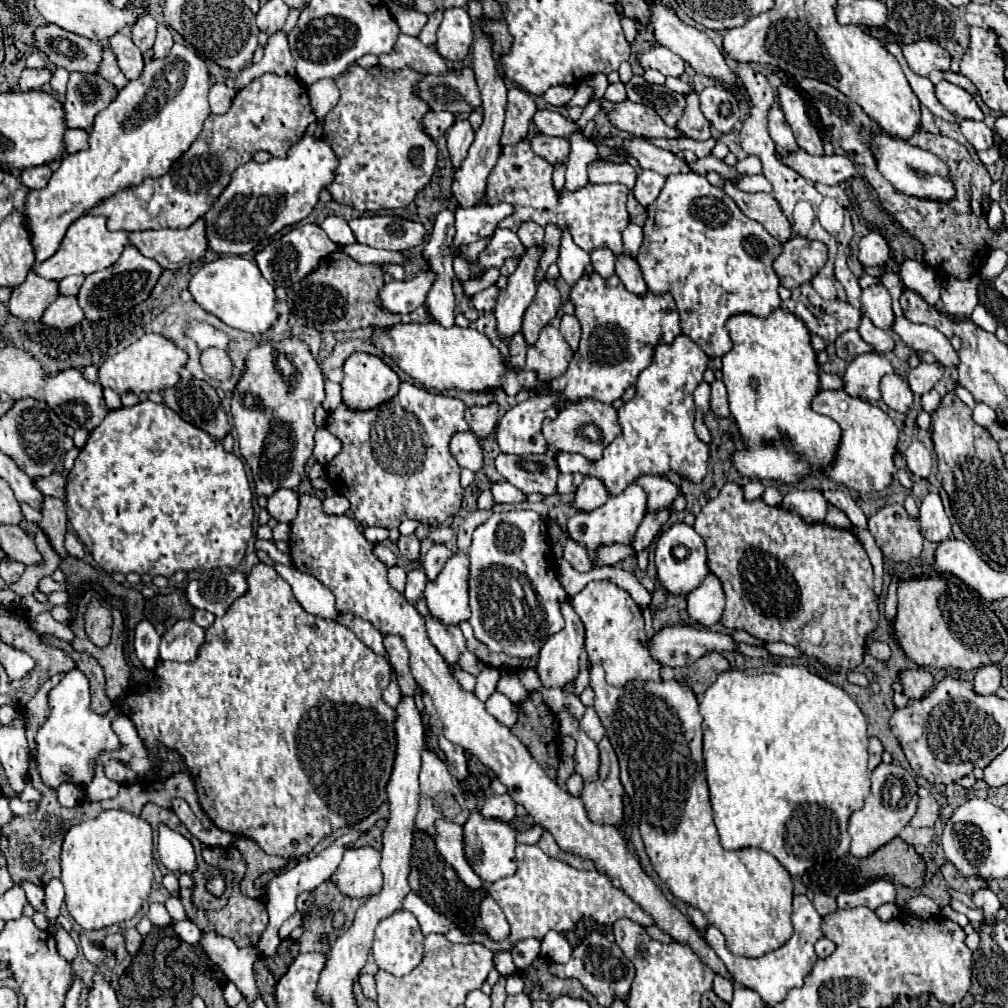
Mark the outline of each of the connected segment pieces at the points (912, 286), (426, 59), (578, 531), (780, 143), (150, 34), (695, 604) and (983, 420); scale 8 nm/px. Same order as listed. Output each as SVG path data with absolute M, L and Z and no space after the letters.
M906 260L900 266L900 278L908 290L922 296L928 304L940 302L940 280L930 266L916 260Z
M398 36L398 44L394 52L380 56L380 66L390 70L400 70L404 66L424 72L424 74L446 74L450 72L450 64L438 56L434 46L424 46L416 36Z
M630 484L622 496L610 496L604 506L592 512L576 512L574 516L568 518L566 522L566 534L574 542L586 546L590 554L596 554L600 546L608 544L630 544L642 518L646 514L646 492L638 484Z
M778 104L770 110L770 122L768 122L768 128L770 128L770 136L772 140L776 142L776 146L784 152L796 152L798 150L798 144L794 140L794 134L790 130L790 126L786 124L786 118L782 114L782 110L778 108Z
M142 16L134 26L132 26L132 40L134 44L146 52L152 48L154 40L156 40L156 20L152 16Z
M710 572L704 582L688 594L690 620L700 626L712 626L724 612L724 592L720 580Z
M976 404L974 410L972 410L972 418L976 424L980 424L982 428L990 428L994 422L996 422L996 414L990 406L986 404Z

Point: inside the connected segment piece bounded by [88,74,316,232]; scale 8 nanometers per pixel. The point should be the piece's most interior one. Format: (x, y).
(271, 113)

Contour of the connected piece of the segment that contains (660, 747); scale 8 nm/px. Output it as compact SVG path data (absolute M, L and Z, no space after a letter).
M600 666L590 668L590 688L594 690L594 710L600 716L606 728L606 736L618 754L620 780L626 794L630 796L634 814L640 820L640 834L646 846L646 854L654 864L660 880L678 900L698 908L708 918L708 922L726 936L726 944L736 956L760 958L784 946L794 932L790 920L794 890L792 878L788 870L764 850L744 848L732 852L720 846L704 774L702 716L698 712L698 700L692 688L674 680L658 684L648 682L648 692L644 682L630 682L630 688L618 688L604 680Z

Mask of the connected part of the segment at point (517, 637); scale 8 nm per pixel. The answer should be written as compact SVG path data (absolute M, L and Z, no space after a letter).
M512 510L494 512L484 524L480 524L472 534L470 544L470 626L474 628L474 638L486 644L492 652L504 652L514 658L536 658L542 644L556 632L564 628L564 618L560 606L568 600L558 574L552 548L548 544L548 528L544 518L532 510Z

